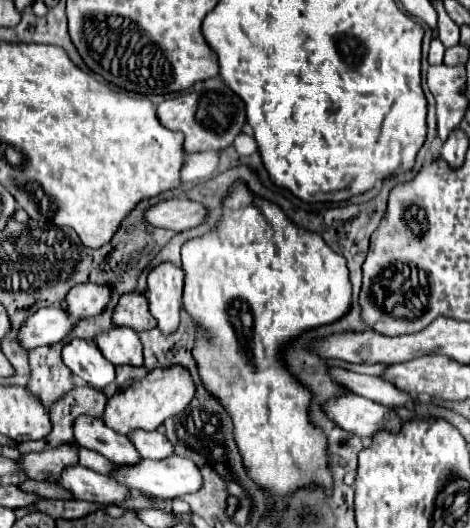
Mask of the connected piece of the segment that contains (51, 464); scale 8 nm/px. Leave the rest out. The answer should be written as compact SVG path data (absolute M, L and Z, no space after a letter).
M62 444L58 448L50 448L44 452L30 452L22 456L22 466L28 478L38 480L38 482L46 480L48 472L58 476L64 466L76 464L76 462L78 462L76 446L70 446L70 444Z

